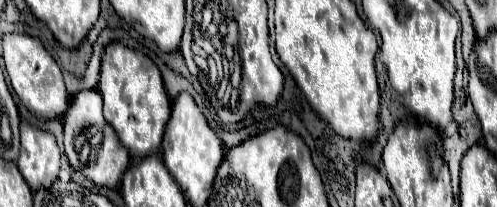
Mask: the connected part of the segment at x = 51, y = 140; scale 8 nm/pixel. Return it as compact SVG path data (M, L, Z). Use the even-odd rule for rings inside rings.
M23 121L21 155L17 165L33 191L39 187L49 187L57 179L61 165L61 151L55 137Z

